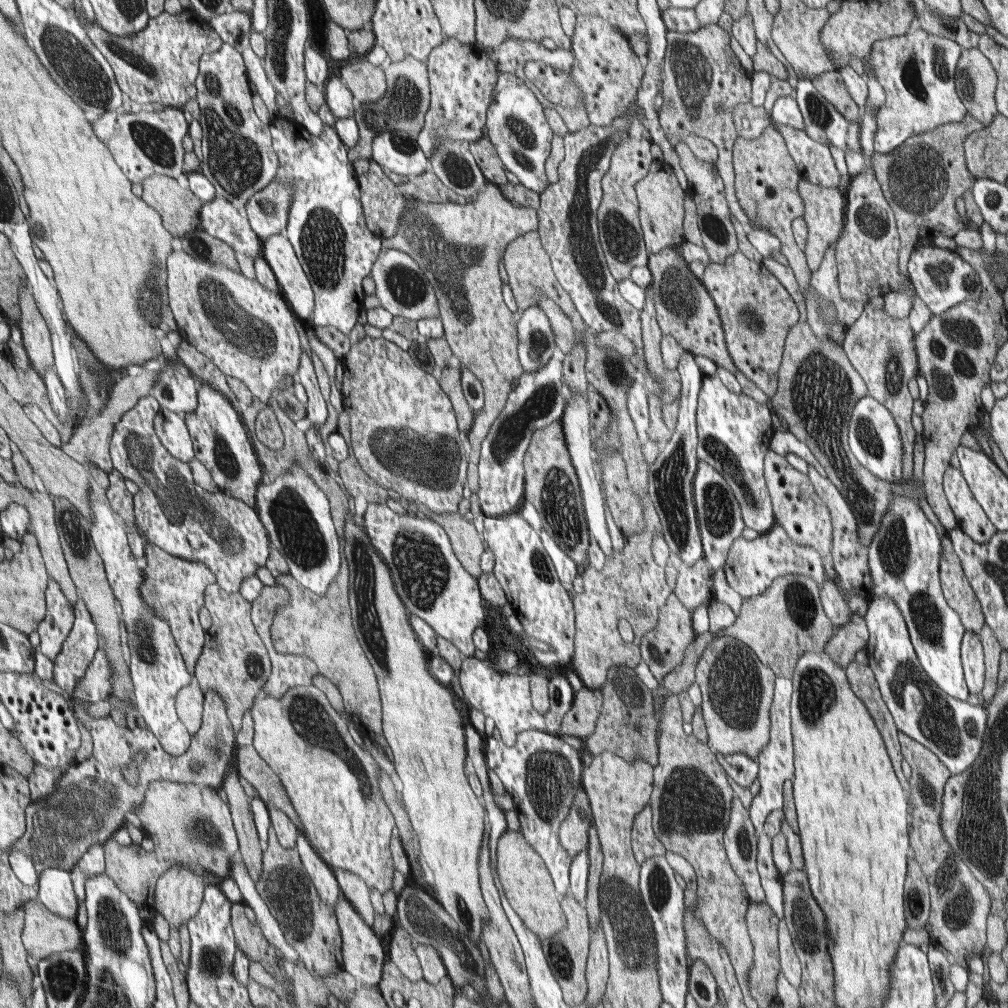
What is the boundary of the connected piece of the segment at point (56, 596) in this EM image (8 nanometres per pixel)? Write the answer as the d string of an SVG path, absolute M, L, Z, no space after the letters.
M48 579L46 587L46 617L39 622L37 632L40 636L38 650L54 660L62 650L68 633L72 630L75 620L75 608L70 605L60 585L54 579Z

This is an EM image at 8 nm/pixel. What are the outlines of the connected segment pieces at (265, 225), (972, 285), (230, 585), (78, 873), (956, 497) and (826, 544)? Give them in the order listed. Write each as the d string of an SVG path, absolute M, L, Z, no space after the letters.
M272 184L256 191L248 199L244 215L252 230L264 241L266 237L284 233L288 225L288 213L290 213L290 198L294 190L280 188L279 184Z
M934 244L915 246L907 259L907 266L907 274L916 286L917 295L933 315L947 312L964 301L976 300L982 293L982 277L953 250Z
M151 395L144 396L138 403L126 412L113 425L110 441L110 456L115 469L124 479L131 480L138 485L138 491L133 494L136 524L146 540L162 547L171 555L183 559L204 561L212 573L216 574L216 583L228 593L240 592L240 583L250 575L256 575L256 569L266 566L268 558L268 536L265 526L258 520L254 507L242 499L225 495L222 491L212 492L194 483L190 464L174 459L172 453L162 445L153 420L160 410L158 400Z
M100 844L91 846L70 872L74 893L78 902L82 904L85 901L85 882L105 874L105 848Z
M951 465L943 477L944 491L952 508L958 527L974 542L986 543L996 533L996 526L987 517L980 503L974 498L960 470Z
M772 450L768 452L768 470L763 470L763 476L770 488L775 524L780 524L796 544L818 550L824 562L832 560L832 517L826 501L820 498L809 476L793 468L785 455L776 454Z

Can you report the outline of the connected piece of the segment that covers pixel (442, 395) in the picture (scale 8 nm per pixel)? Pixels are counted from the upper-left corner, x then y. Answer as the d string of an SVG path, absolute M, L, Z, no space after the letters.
M366 336L358 344L351 346L351 350L342 358L342 368L343 375L339 380L340 396L343 401L343 407L348 412L350 419L352 452L354 452L354 456L362 470L364 470L364 473L370 476L384 490L392 488L400 496L408 500L424 503L432 512L436 512L436 514L444 514L444 512L456 513L458 511L458 504L462 500L462 484L466 480L466 466L464 466L466 464L464 462L466 453L458 446L460 442L456 442L458 440L458 434L461 432L458 432L458 426L456 426L457 416L454 416L451 398L447 395L446 391L440 388L438 380L432 374L428 374L426 370L418 368L414 364L414 360L408 356L408 352L404 352L402 348L385 340L383 337L372 338Z

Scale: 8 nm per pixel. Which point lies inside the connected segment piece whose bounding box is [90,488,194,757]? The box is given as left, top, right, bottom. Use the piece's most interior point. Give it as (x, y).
(157, 668)

